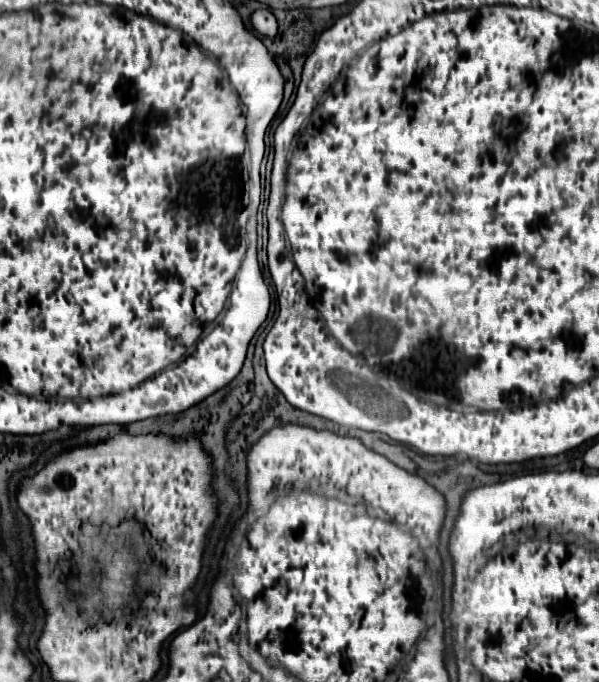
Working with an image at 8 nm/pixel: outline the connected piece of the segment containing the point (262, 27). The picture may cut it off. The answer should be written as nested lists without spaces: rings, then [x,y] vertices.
[[[266,8],[264,10],[256,10],[252,14],[252,24],[264,36],[276,36],[276,32],[278,32],[276,16],[270,10],[266,10]]]

